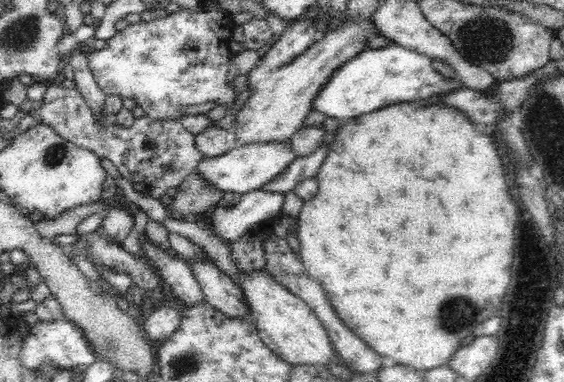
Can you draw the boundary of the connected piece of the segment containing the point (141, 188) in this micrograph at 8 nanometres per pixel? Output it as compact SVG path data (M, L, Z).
M60 80L49 83L36 114L41 124L52 127L64 140L96 153L101 159L110 160L120 175L130 181L134 191L151 198L160 199L168 189L180 187L205 158L196 150L195 135L184 130L180 120L155 121L142 116L130 127L106 126L104 109L98 115L100 120L96 120L82 94L62 86Z

